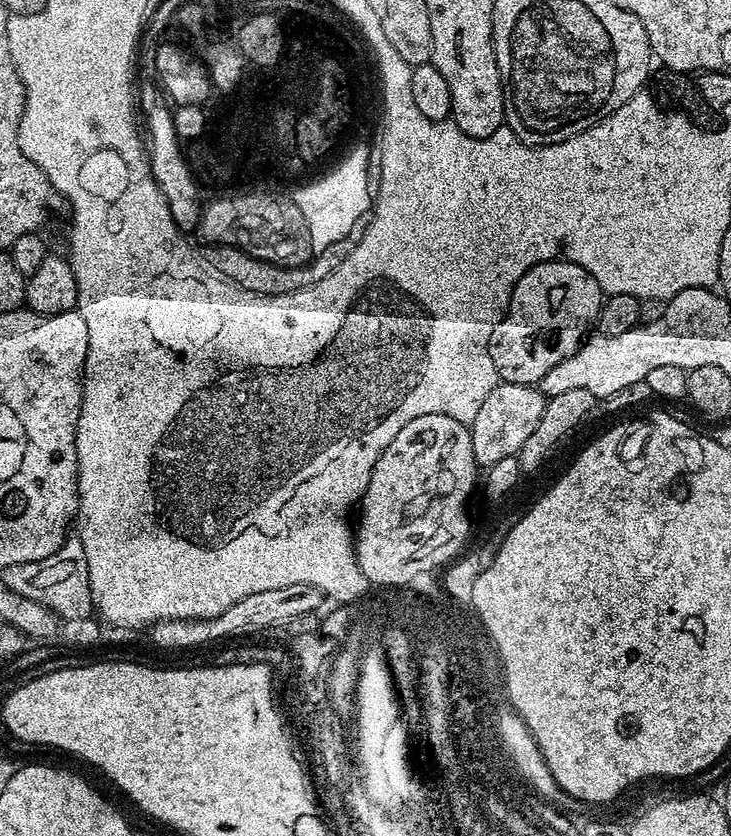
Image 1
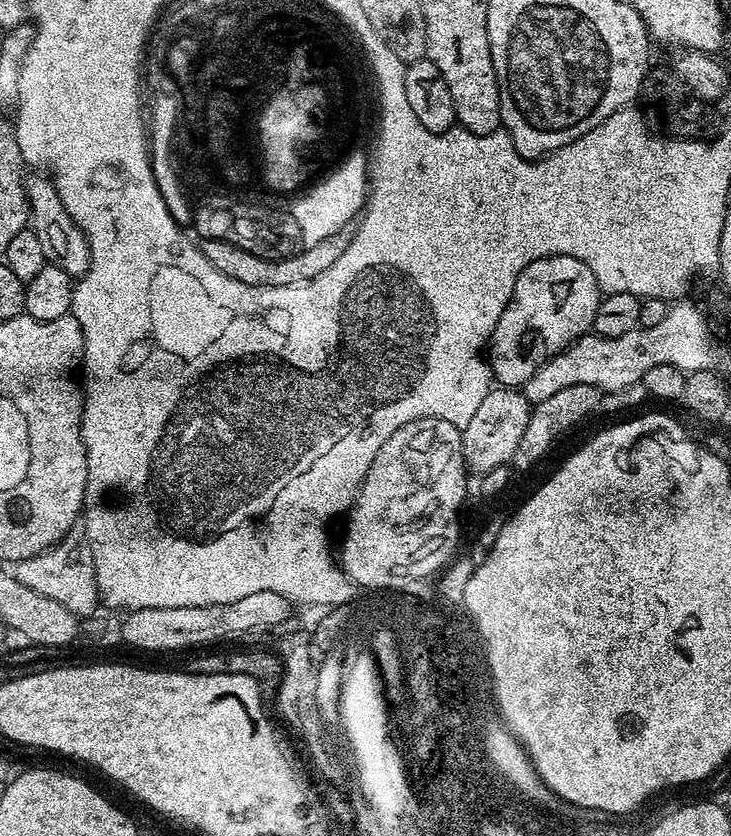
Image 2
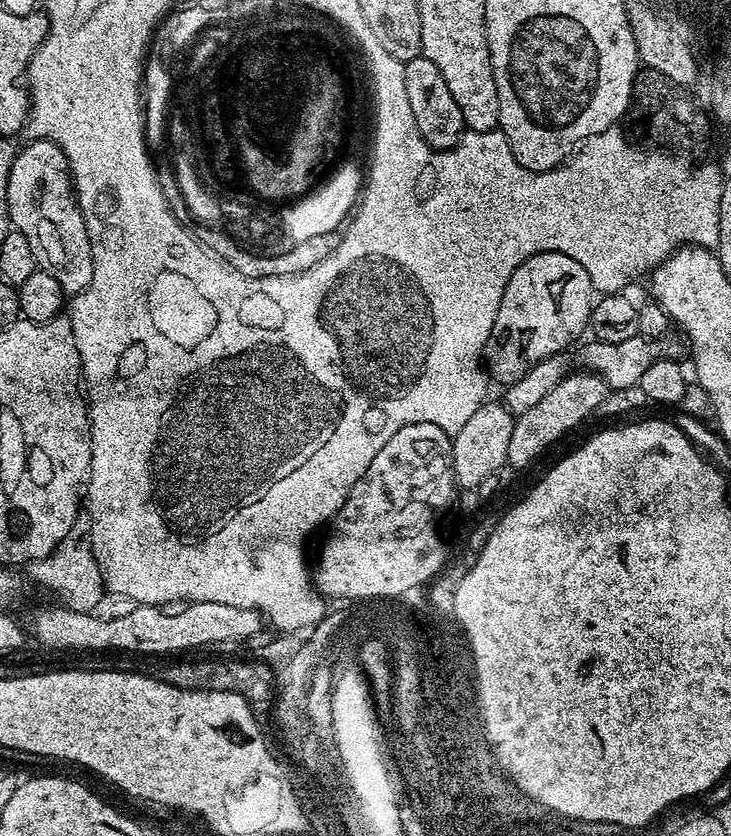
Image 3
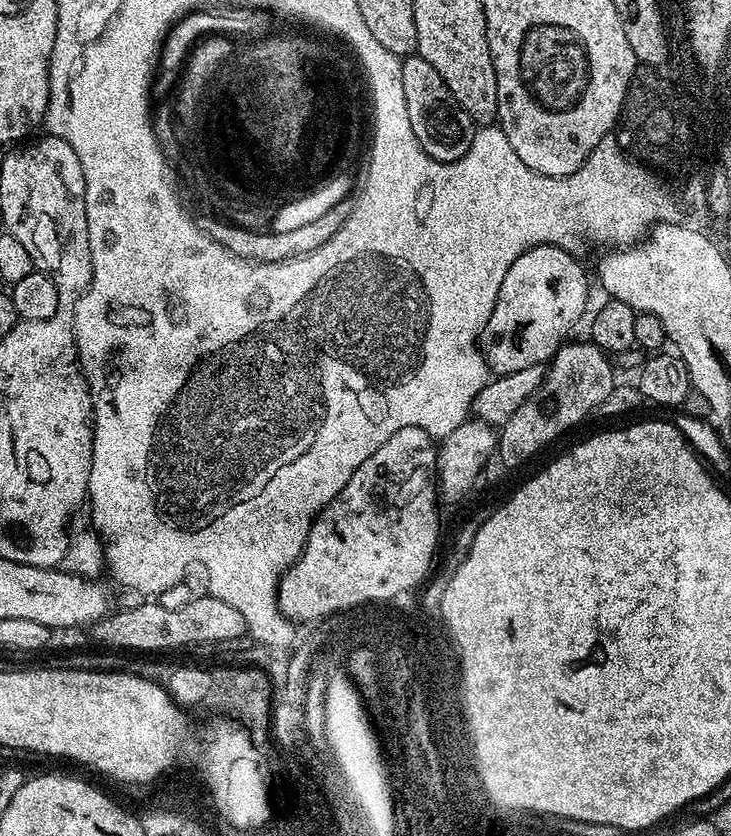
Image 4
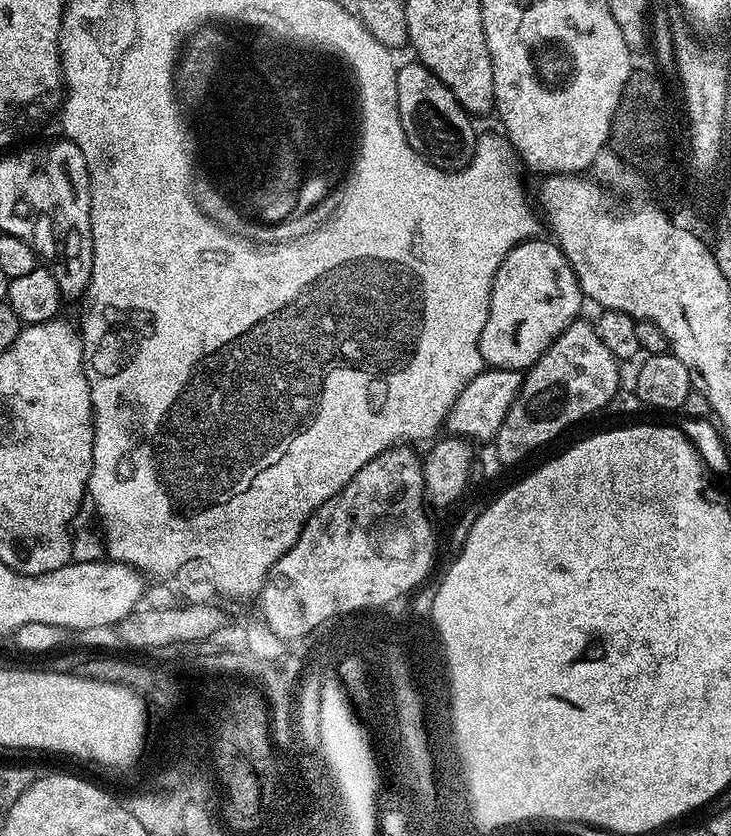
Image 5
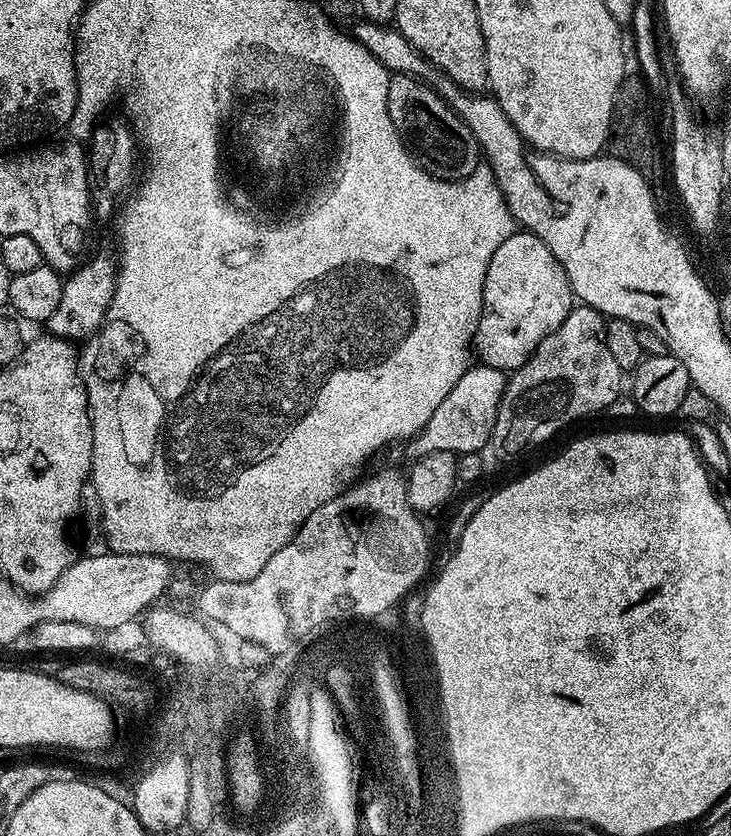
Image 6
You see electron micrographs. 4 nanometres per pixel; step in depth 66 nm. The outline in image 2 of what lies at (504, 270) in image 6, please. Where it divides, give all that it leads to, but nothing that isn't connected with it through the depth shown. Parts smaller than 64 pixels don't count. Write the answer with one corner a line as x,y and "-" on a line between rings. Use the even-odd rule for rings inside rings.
543,256
516,279
510,302
486,345
488,367
497,385
519,389
546,361
593,327
602,293
594,274
578,258

